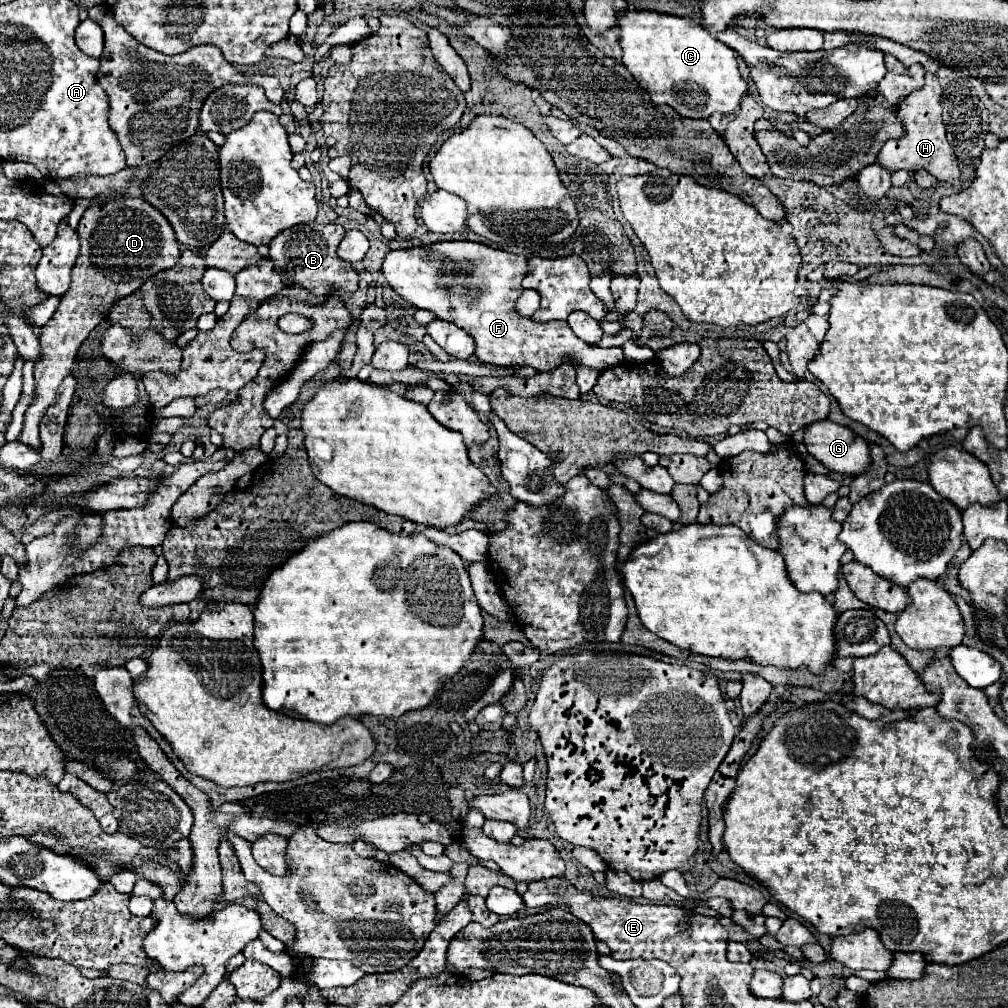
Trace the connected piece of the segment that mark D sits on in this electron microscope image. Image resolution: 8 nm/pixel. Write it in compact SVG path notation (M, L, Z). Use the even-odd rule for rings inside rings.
M118 198L118 200L106 202L106 204L90 204L90 208L84 212L78 228L76 228L76 232L80 236L82 246L80 246L80 256L78 256L78 260L76 260L76 264L72 268L72 286L62 296L60 306L54 312L54 316L48 320L48 324L40 328L42 360L34 368L36 396L34 396L34 402L28 406L28 410L24 414L24 428L22 428L20 436L18 436L18 442L30 446L36 452L40 452L40 440L38 440L40 420L46 414L46 408L50 408L50 404L54 404L56 388L70 374L70 368L74 364L74 356L76 356L76 350L80 348L80 344L108 316L110 308L122 296L128 296L128 294L136 292L150 276L154 276L160 270L172 268L180 258L180 244L178 244L178 240L174 236L174 230L170 228L170 222L166 220L166 216L162 216L158 212L158 208L154 208L152 204L148 204L142 198Z

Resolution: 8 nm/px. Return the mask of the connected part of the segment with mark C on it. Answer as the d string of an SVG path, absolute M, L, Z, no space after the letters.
M652 10L618 12L622 62L634 80L650 92L652 102L672 106L686 118L710 118L714 112L730 114L748 96L736 52L716 40L694 18L678 18Z

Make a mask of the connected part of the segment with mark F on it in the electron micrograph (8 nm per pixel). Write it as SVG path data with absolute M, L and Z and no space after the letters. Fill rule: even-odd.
M436 242L430 246L418 246L410 250L390 250L384 258L382 272L386 282L412 306L434 312L440 320L448 320L458 328L464 328L476 342L476 356L486 364L500 366L532 366L538 372L550 372L564 362L586 364L594 370L606 370L624 362L622 348L600 348L580 340L568 326L568 322L534 322L522 318L514 310L518 296L522 294L522 278L526 276L526 256L516 256L504 250L496 250L476 242Z

